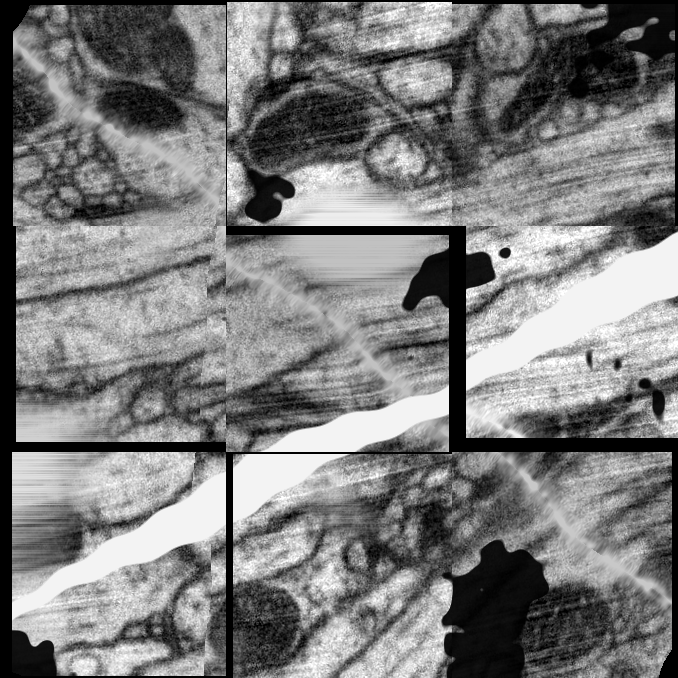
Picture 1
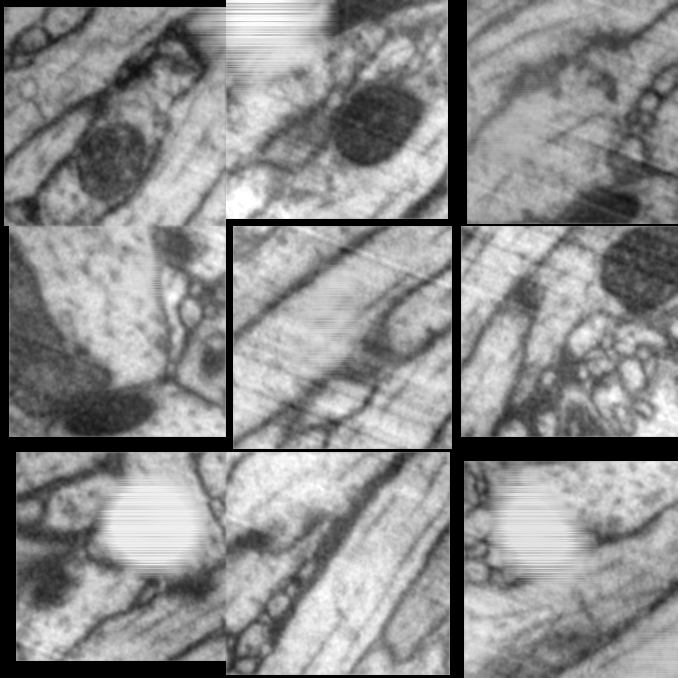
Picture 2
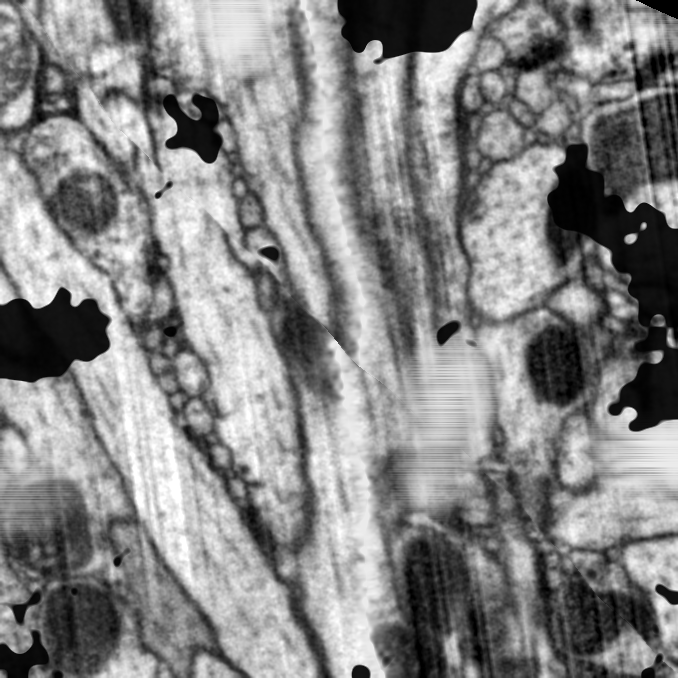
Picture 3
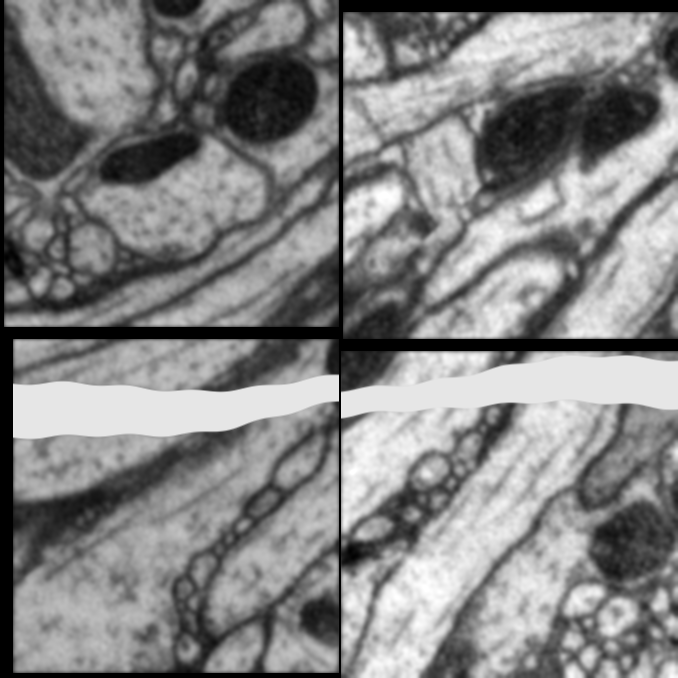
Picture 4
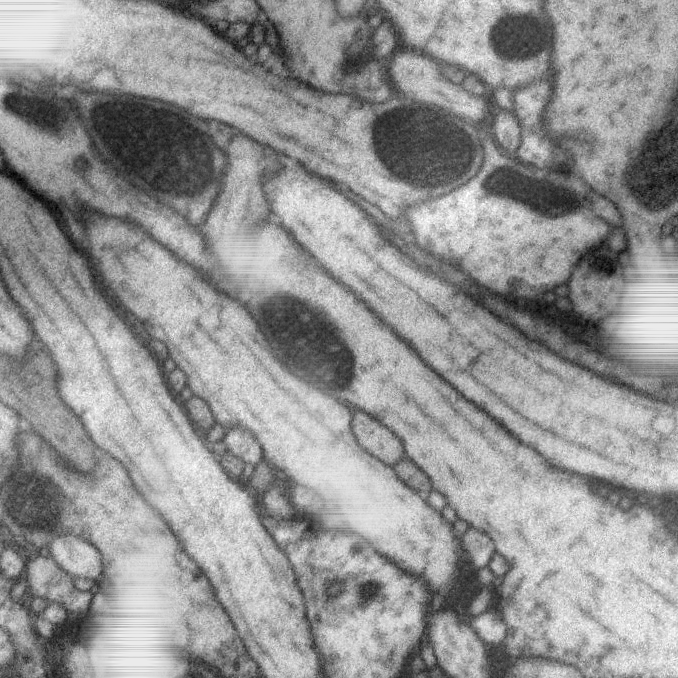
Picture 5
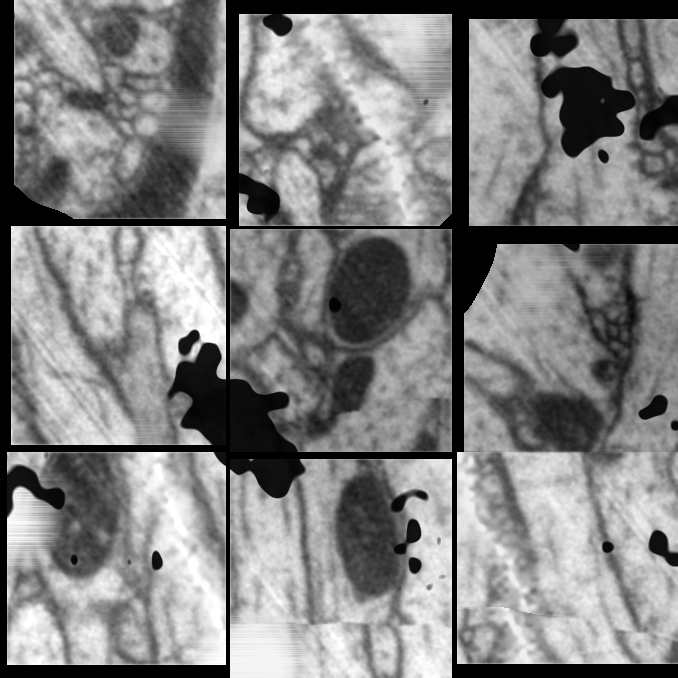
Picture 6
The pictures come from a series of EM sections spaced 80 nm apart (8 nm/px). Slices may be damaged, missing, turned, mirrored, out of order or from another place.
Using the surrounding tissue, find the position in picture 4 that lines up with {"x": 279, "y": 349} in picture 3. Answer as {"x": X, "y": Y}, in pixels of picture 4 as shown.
{"x": 374, "y": 378}

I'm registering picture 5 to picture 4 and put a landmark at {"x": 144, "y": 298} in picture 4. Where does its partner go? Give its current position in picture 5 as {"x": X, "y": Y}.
{"x": 546, "y": 337}

